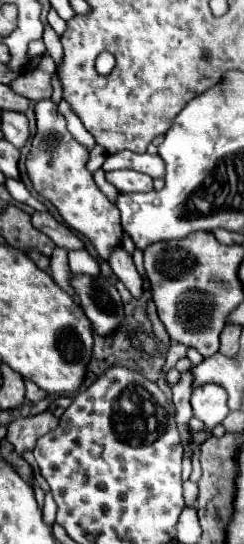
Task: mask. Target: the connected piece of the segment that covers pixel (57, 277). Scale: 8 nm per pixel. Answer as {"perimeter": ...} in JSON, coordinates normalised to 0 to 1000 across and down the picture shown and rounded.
{"perimeter":[[[225,454],[209,471],[205,504],[221,517],[316,555],[307,535],[283,520],[291,496],[279,487],[275,461],[246,454]]]}

